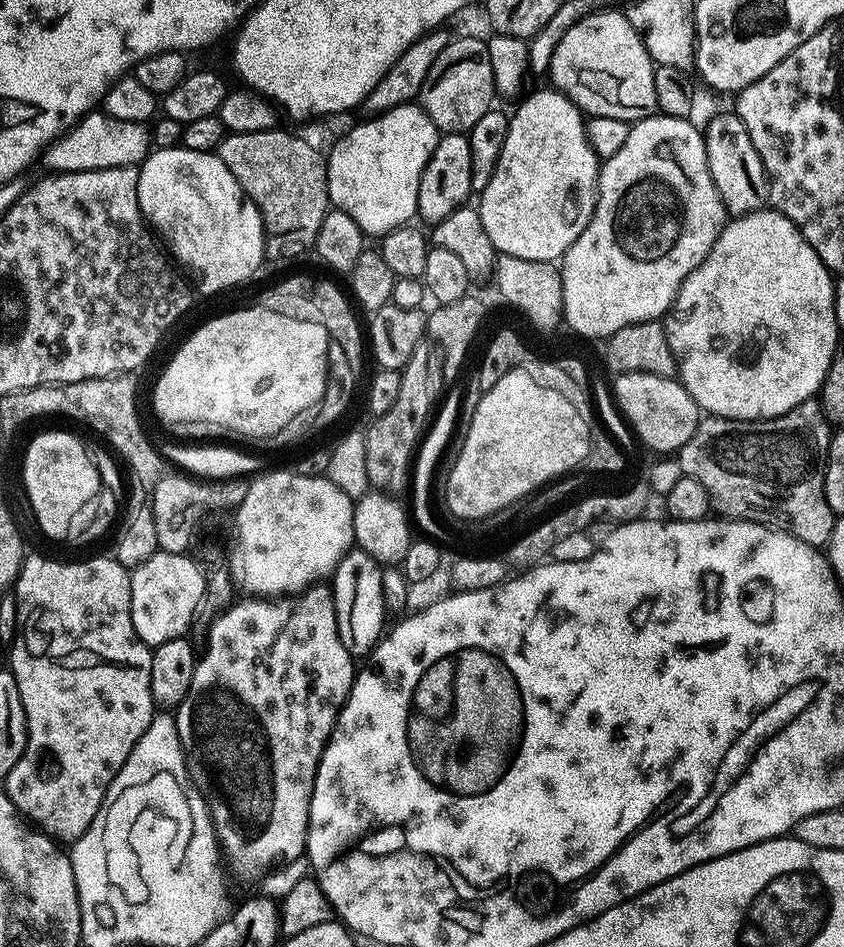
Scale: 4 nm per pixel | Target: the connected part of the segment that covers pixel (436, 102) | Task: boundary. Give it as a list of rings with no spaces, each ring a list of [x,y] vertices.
[[[464,36],[461,40],[449,39],[442,54],[434,58],[434,66],[430,66],[430,74],[426,74],[418,100],[441,133],[467,134],[474,122],[482,119],[482,114],[493,111],[492,96],[496,95],[496,79],[490,66],[487,43],[476,36]]]

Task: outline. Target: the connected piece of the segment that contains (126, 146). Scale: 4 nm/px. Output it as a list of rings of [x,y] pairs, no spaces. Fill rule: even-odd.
[[[103,110],[89,111],[43,149],[44,164],[56,174],[124,168],[127,164],[139,165],[150,151],[150,136],[144,130],[145,127],[141,124],[119,120]]]

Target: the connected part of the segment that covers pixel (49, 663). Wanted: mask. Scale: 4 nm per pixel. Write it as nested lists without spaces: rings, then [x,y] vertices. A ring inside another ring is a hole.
[[[25,555],[24,563],[20,565],[20,574],[14,581],[14,595],[16,597],[16,628],[15,636],[10,641],[12,653],[8,656],[7,667],[17,683],[18,698],[22,700],[22,710],[25,714],[25,726],[28,738],[25,742],[24,753],[18,758],[14,770],[6,777],[6,791],[25,820],[31,822],[40,831],[46,833],[57,842],[75,842],[86,834],[90,822],[98,814],[104,801],[106,790],[110,782],[122,770],[126,758],[130,758],[130,750],[142,738],[142,734],[150,726],[154,715],[152,691],[150,690],[150,666],[152,665],[152,648],[141,642],[132,625],[130,618],[130,594],[128,581],[129,569],[122,567],[111,555],[92,556],[89,560],[80,560],[77,564],[63,564],[60,560],[47,560],[44,556]]]

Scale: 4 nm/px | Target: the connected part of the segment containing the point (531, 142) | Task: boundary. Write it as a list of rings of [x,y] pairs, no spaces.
[[[548,86],[541,92],[530,93],[517,106],[516,113],[511,113],[496,173],[494,178],[490,178],[490,186],[478,196],[482,226],[495,251],[514,258],[559,261],[578,238],[578,234],[582,234],[582,230],[586,230],[592,221],[600,182],[600,166],[601,161],[588,142],[585,117],[576,103],[563,92]]]

